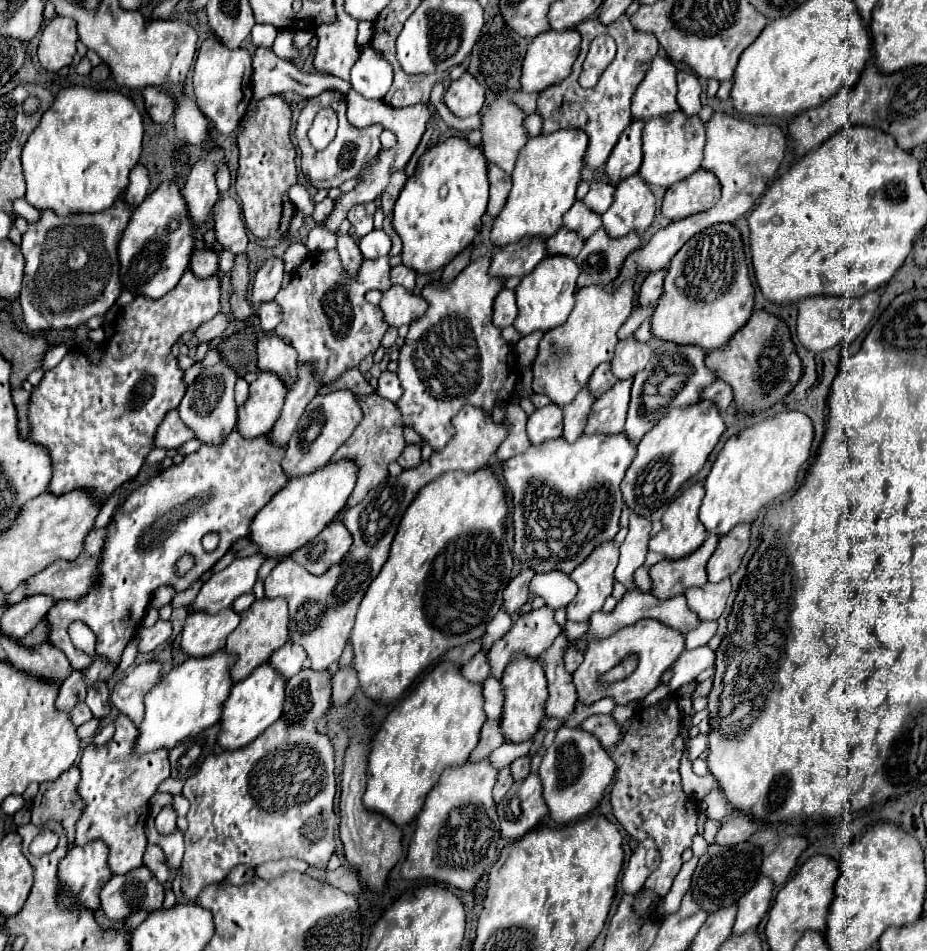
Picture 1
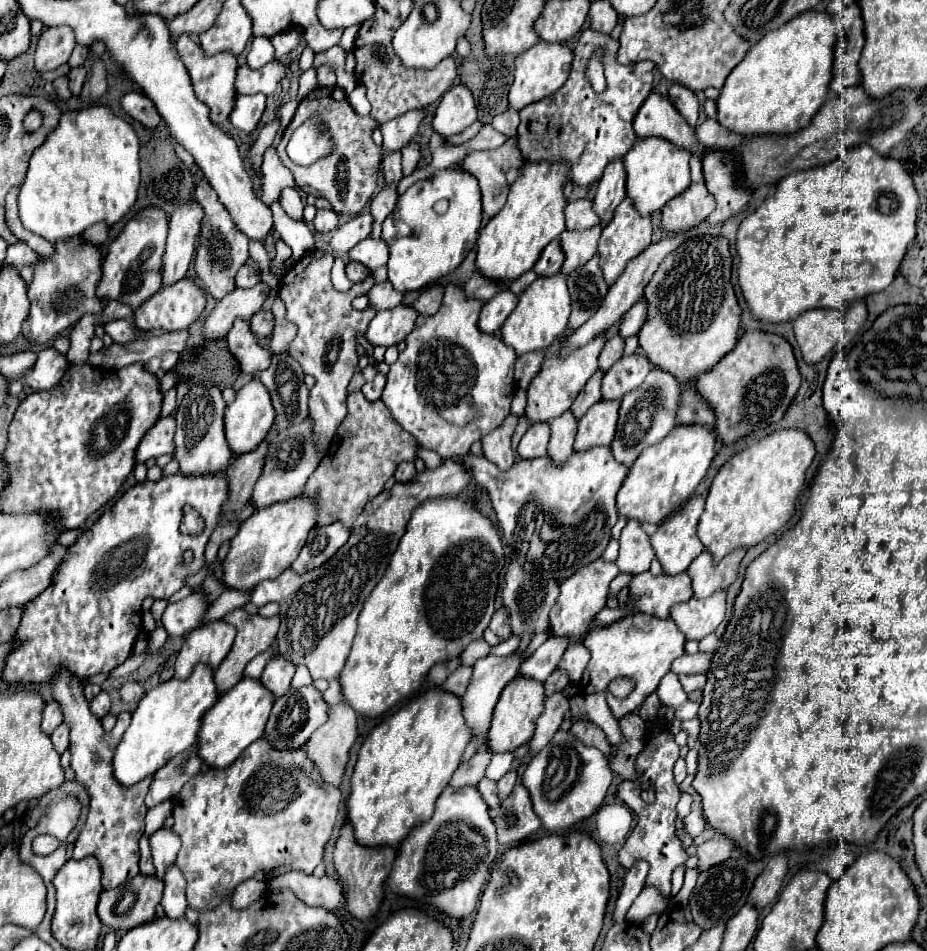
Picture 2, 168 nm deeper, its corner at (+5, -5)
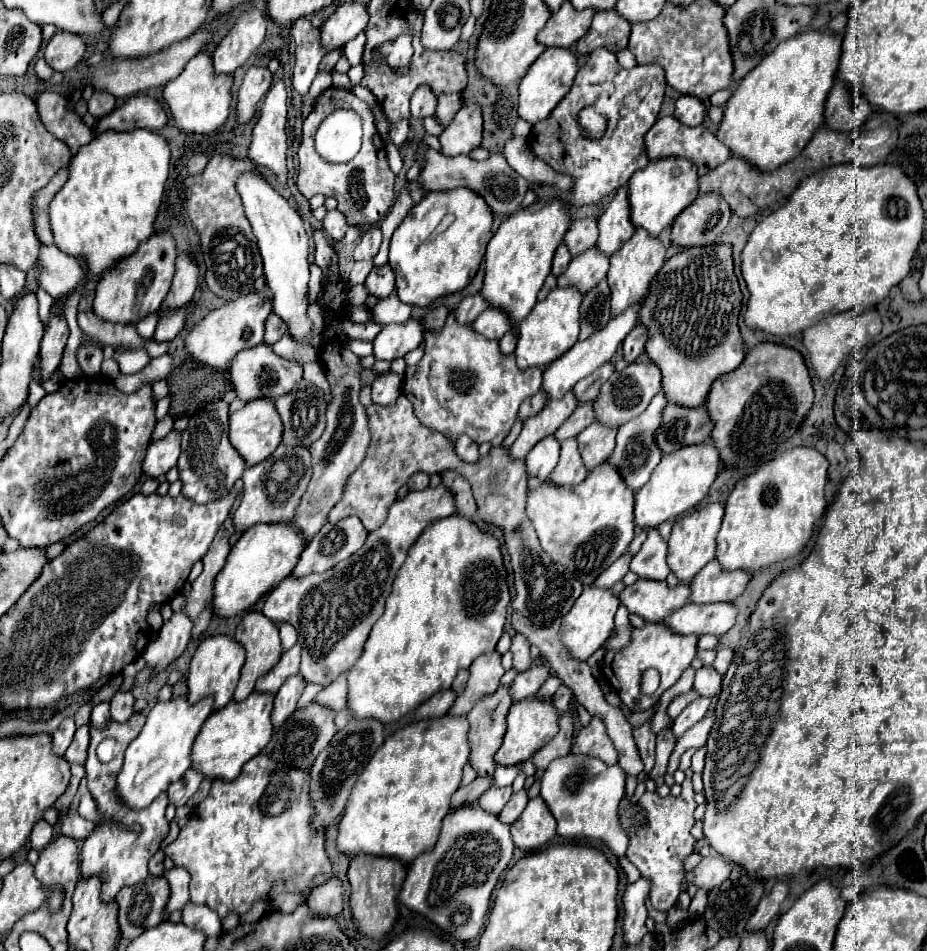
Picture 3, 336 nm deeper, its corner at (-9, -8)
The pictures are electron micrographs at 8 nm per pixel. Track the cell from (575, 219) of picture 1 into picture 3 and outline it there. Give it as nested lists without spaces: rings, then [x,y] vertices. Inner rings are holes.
[[[590,248],[588,252],[576,256],[570,262],[570,266],[558,278],[558,286],[562,288],[572,286],[580,294],[586,294],[606,278],[608,268],[610,268],[608,256],[604,256],[602,252],[596,252],[596,248]]]

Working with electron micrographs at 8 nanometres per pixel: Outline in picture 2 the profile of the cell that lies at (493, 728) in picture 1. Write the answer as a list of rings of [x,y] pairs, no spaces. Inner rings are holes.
[[[488,747],[480,749],[470,761],[462,763],[454,771],[454,775],[450,779],[450,787],[458,789],[458,787],[464,787],[464,785],[478,785],[478,781],[484,779],[484,769],[488,767],[490,757],[492,757],[492,753],[490,753]]]

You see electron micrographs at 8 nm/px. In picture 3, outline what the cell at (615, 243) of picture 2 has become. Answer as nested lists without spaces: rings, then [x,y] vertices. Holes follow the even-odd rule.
[[[636,230],[634,236],[620,248],[620,252],[616,252],[610,258],[608,286],[610,286],[610,292],[612,292],[612,298],[610,298],[612,316],[622,314],[626,308],[630,308],[632,304],[640,302],[646,296],[648,284],[652,282],[652,278],[656,276],[656,272],[662,268],[664,260],[666,260],[666,248],[664,248],[664,244],[658,238],[652,240],[652,236],[648,236],[648,232]]]

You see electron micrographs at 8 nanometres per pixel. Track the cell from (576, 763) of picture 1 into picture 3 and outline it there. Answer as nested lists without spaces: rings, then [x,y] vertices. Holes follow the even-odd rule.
[[[568,754],[556,758],[542,776],[540,796],[558,822],[558,834],[564,838],[598,838],[610,846],[616,856],[624,856],[628,848],[628,832],[620,826],[618,806],[624,796],[624,770],[608,766],[598,758],[584,754]]]

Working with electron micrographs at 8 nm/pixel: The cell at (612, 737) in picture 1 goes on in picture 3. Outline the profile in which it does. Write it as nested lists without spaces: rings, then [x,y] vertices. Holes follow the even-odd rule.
[[[592,716],[592,720],[586,726],[580,726],[572,752],[600,758],[608,766],[614,764],[614,744],[612,744],[612,740],[606,732],[606,724],[602,722],[600,716]]]

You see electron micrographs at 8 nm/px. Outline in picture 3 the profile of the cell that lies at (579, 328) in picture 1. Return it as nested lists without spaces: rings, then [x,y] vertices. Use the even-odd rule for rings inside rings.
[[[566,392],[564,398],[552,400],[544,406],[544,410],[538,416],[532,416],[524,422],[524,428],[516,442],[512,444],[510,458],[512,460],[524,460],[524,456],[546,436],[552,436],[574,412],[576,400],[572,392]]]

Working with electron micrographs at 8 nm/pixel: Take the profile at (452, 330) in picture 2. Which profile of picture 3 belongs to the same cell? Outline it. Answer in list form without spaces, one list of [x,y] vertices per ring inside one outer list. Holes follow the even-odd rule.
[[[452,312],[442,332],[428,332],[424,336],[424,344],[426,348],[422,360],[416,366],[408,366],[404,376],[404,394],[410,398],[418,420],[448,436],[450,442],[454,442],[460,434],[468,434],[476,440],[476,444],[488,442],[492,446],[500,446],[516,422],[518,406],[540,392],[542,368],[528,368],[528,372],[520,372],[514,356],[504,356],[496,340],[486,340],[484,336],[472,332],[470,326],[456,324]]]

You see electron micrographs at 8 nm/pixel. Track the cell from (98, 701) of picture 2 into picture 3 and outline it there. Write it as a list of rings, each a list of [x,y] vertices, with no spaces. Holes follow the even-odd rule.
[[[116,692],[110,700],[110,714],[114,722],[126,722],[134,714],[134,696],[132,692]]]

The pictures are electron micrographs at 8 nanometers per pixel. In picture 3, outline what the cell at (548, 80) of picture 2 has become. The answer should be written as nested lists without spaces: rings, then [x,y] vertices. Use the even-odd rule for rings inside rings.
[[[546,48],[538,60],[530,66],[530,70],[526,72],[526,76],[520,80],[518,84],[518,92],[520,92],[520,100],[518,100],[518,116],[522,120],[526,120],[528,124],[536,124],[538,120],[546,120],[552,110],[558,106],[558,102],[568,94],[568,90],[572,88],[574,76],[578,72],[578,60],[570,50],[562,50],[562,48]]]

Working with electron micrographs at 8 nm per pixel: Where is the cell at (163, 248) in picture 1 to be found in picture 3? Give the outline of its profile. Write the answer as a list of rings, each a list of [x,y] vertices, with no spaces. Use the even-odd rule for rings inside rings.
[[[168,232],[152,234],[148,242],[144,242],[132,256],[124,258],[122,262],[118,262],[116,268],[102,274],[92,302],[94,314],[104,322],[136,324],[148,314],[158,312],[160,304],[164,302],[164,296],[170,290],[170,282],[174,276],[174,262],[176,262],[174,238]]]

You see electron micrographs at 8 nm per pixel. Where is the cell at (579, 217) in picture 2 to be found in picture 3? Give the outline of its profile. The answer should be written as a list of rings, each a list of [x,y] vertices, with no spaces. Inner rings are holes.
[[[596,218],[572,222],[572,226],[568,228],[568,232],[564,236],[564,244],[572,256],[578,256],[578,254],[586,252],[588,248],[592,248],[596,244],[596,240],[598,240]]]

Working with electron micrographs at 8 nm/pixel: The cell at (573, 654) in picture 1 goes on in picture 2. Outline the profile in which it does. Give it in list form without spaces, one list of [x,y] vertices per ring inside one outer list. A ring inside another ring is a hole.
[[[556,669],[546,681],[544,681],[544,687],[546,687],[546,695],[552,695],[556,691],[562,691],[566,685],[570,683],[568,679],[568,673],[564,669]]]

